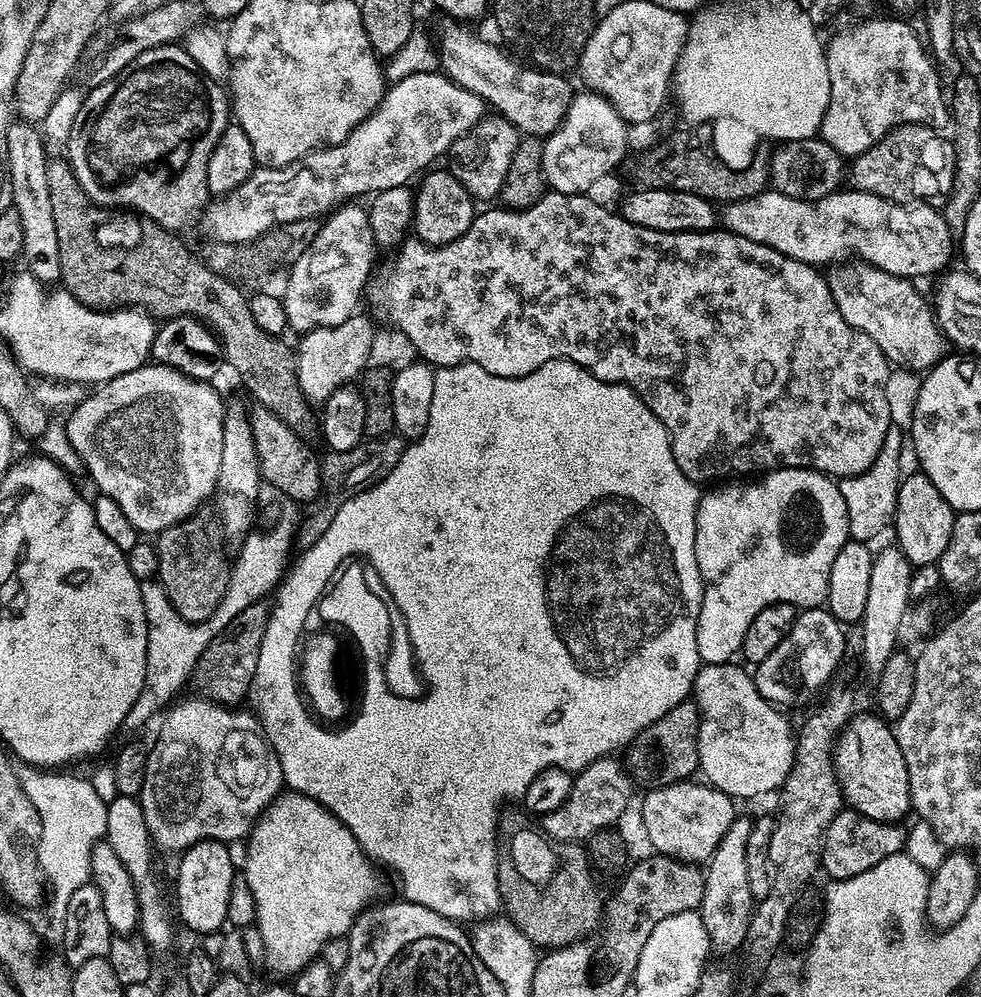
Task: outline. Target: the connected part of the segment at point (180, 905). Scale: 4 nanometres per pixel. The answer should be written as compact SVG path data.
M203 840L187 848L179 857L180 869L176 872L174 908L178 913L179 923L181 920L190 931L197 934L221 931L228 919L230 886L238 876L237 865L236 868L232 865L228 848L227 843L218 840Z

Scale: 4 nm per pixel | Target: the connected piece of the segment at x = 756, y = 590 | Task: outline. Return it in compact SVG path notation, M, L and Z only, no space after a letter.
M778 468L775 472L761 475L751 482L724 482L719 486L709 487L707 491L701 495L700 504L696 508L696 533L694 534L694 554L698 558L698 570L704 583L704 597L700 600L700 613L696 623L696 641L701 665L729 663L733 659L732 655L735 652L737 655L743 649L746 630L750 622L754 622L754 614L758 614L758 610L766 606L795 604L800 610L821 607L828 599L830 566L834 566L834 558L838 558L838 550L842 550L842 546L850 540L846 504L840 493L839 483L833 477L825 476L823 472L816 472L813 468Z

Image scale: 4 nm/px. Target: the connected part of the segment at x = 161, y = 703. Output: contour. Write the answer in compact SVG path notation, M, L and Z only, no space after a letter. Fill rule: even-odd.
M159 582L141 583L140 593L148 623L146 682L142 686L142 694L138 694L138 702L130 706L130 714L126 714L124 719L124 728L128 730L150 723L156 715L159 717L181 695L180 687L187 680L189 683L190 677L195 673L196 663L203 658L208 644L235 621L238 611L237 605L228 602L204 623L191 624L180 617L178 610L174 610L170 598L164 593L164 588Z

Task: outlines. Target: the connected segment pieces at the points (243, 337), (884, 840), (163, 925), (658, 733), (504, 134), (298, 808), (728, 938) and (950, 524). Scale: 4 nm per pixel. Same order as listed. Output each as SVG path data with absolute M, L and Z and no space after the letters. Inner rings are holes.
M51 161L47 168L47 185L50 191L50 206L53 207L54 227L57 229L60 282L63 289L82 305L101 310L115 310L119 307L149 308L158 311L161 319L178 316L192 316L203 320L217 334L225 365L236 370L255 403L269 408L274 415L282 418L286 426L301 434L308 434L312 420L304 409L306 397L296 377L296 365L291 351L284 349L284 340L269 338L251 317L248 296L229 277L220 275L204 265L194 253L189 252L183 237L153 229L152 237L146 234L145 223L128 212L109 212L89 201L80 187L67 161Z
M843 810L829 824L823 839L820 854L822 872L835 882L854 878L882 862L882 858L890 858L894 854L904 852L905 829L899 823L884 824L880 820L871 820L855 810Z
M120 802L124 804L108 804L108 817L106 818L106 843L114 850L114 854L118 854L118 858L122 861L122 866L126 866L126 874L130 874L130 878L134 882L134 890L138 898L138 906L140 907L140 926L139 935L145 944L153 953L168 952L172 948L172 920L174 924L174 916L170 911L170 900L164 897L164 888L156 881L156 876L152 873L152 852L154 853L154 845L151 836L146 830L146 818L142 814L142 806L138 802Z
M685 698L632 739L626 749L626 767L637 785L645 784L643 787L648 790L665 788L671 784L683 784L697 775L699 756L696 736L699 734L700 719L700 711L695 703Z
M499 114L489 115L478 121L469 132L462 134L462 138L454 141L446 153L447 171L458 178L458 182L462 182L473 201L492 200L503 190L504 183L509 183L510 162L514 162L514 150L521 138L521 133L510 121Z
M291 790L277 796L260 815L246 837L247 844L242 879L254 893L254 928L260 931L260 940L264 943L264 960L270 971L287 978L295 977L323 953L326 942L347 937L360 913L377 899L376 891L380 888L377 869L337 816L316 800Z
M744 814L737 815L722 836L722 842L706 862L704 872L704 901L698 909L706 934L718 953L739 949L747 938L748 921L752 917L754 901L750 894L750 878L746 878L746 838L750 838L753 821Z
M905 475L901 479L897 490L894 531L896 530L895 543L900 553L913 566L920 568L935 564L942 558L942 550L946 550L946 542L950 542L950 530L954 530L957 513L948 505L946 498L938 494L938 486L934 486L928 476L915 475Z

